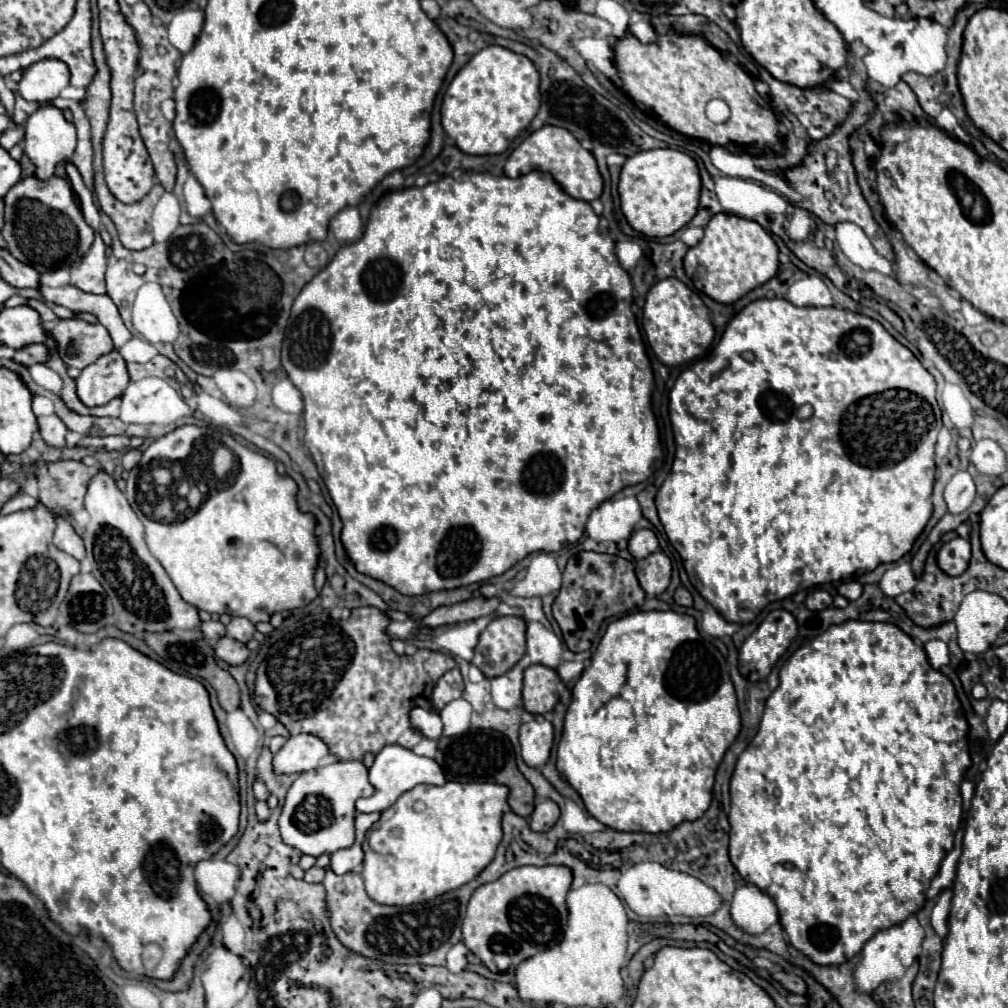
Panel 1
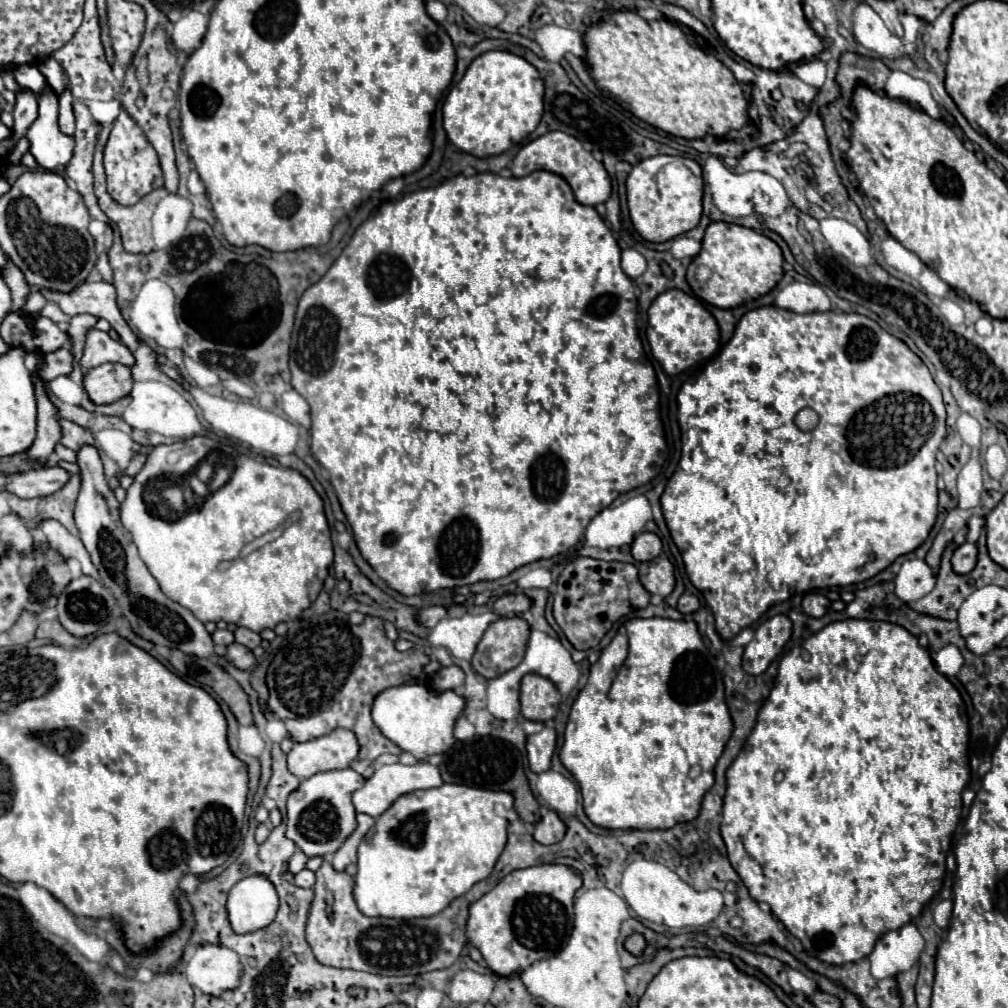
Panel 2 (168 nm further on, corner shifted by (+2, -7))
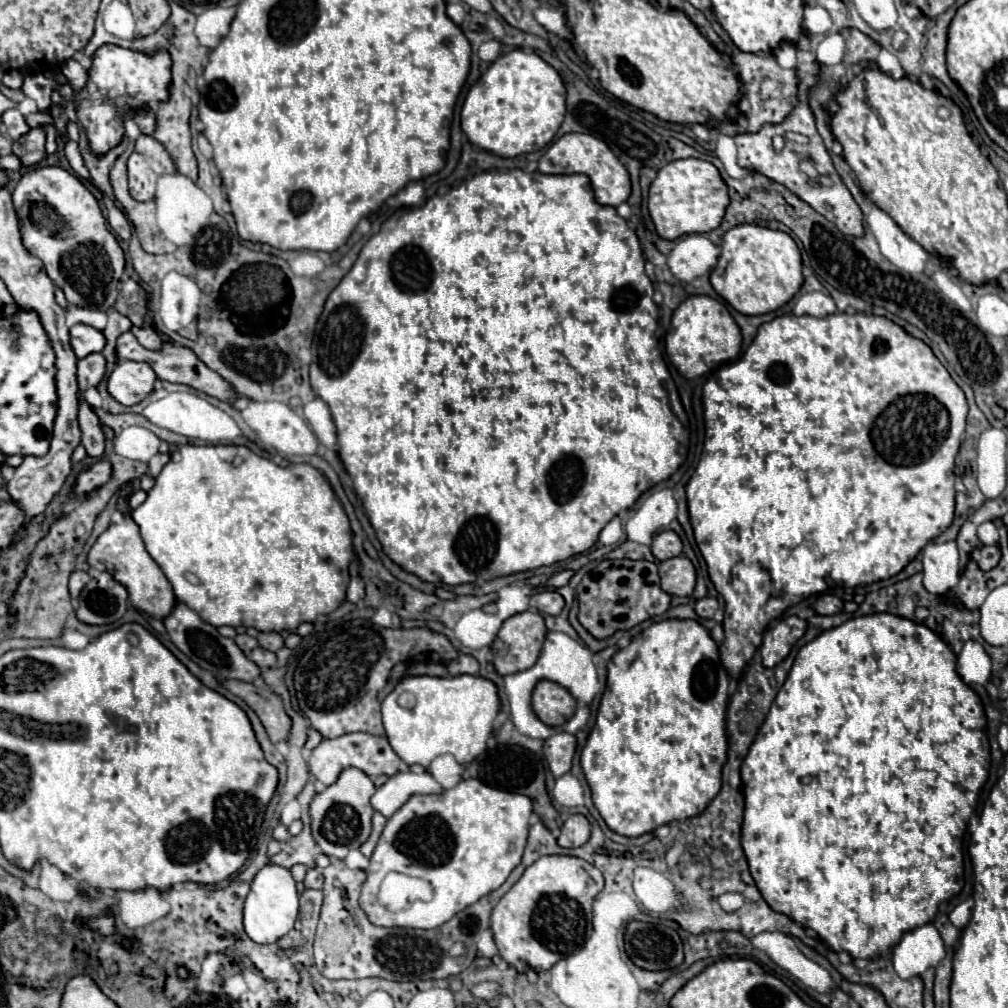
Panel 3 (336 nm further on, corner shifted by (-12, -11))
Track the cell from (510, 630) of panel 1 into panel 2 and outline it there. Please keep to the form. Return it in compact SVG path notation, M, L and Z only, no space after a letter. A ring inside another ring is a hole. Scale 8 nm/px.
M498 618L484 632L472 658L472 668L486 680L516 668L524 658L528 634L530 626L524 618Z

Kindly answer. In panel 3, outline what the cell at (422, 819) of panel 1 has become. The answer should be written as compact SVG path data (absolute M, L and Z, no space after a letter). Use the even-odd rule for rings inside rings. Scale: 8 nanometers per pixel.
M474 778L460 780L458 786L428 796L434 798L410 796L410 800L388 818L374 848L368 878L360 894L360 908L374 926L438 928L482 896L498 890L522 860L532 814L530 798L490 788ZM390 870L428 880L434 886L434 898L430 902L412 902L400 912L390 912L378 900L380 882Z

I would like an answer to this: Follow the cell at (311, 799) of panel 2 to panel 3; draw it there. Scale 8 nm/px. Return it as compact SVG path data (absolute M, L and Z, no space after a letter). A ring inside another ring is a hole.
M348 768L340 774L340 778L328 786L322 794L316 794L316 798L310 804L310 816L312 816L312 836L316 838L318 846L326 856L332 858L346 858L350 850L360 848L370 832L372 832L372 804L370 796L374 794L372 780L356 768Z

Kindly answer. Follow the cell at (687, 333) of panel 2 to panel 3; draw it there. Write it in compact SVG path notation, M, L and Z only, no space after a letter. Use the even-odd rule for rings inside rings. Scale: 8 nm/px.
M690 296L686 298L672 314L672 324L666 334L666 354L670 362L688 378L702 376L714 364L734 360L742 346L742 332L728 308L708 296Z

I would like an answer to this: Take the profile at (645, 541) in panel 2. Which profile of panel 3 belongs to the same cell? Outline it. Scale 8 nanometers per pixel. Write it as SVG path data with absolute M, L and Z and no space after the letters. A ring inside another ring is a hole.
M664 530L664 532L656 534L654 542L652 542L652 554L660 562L682 554L682 540L680 540L680 536L674 530Z

